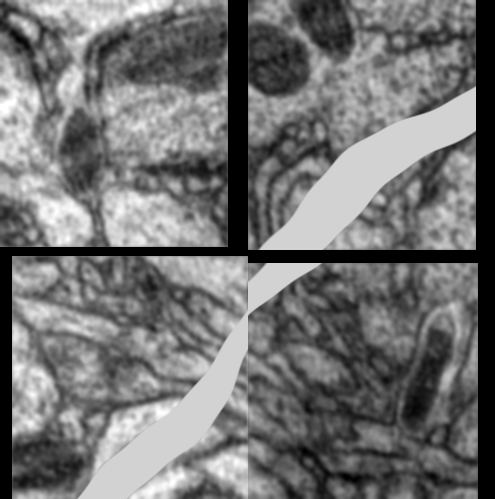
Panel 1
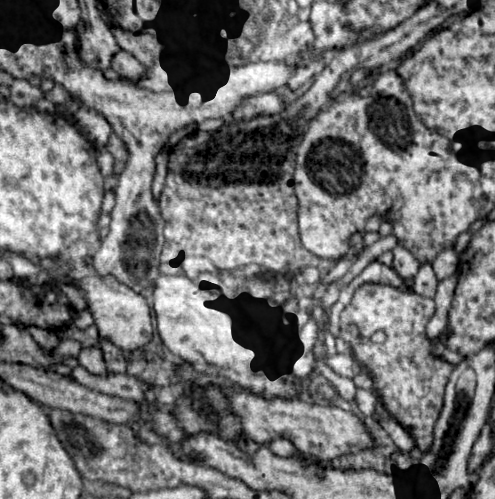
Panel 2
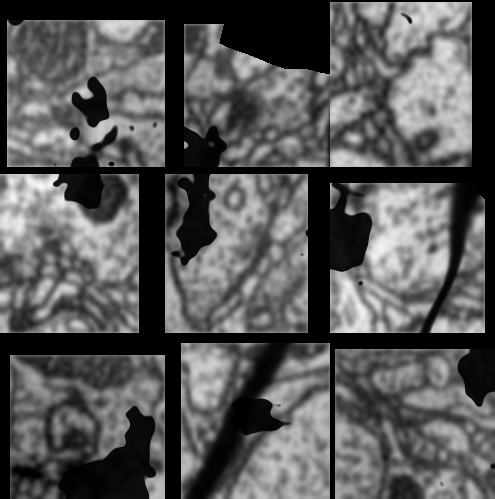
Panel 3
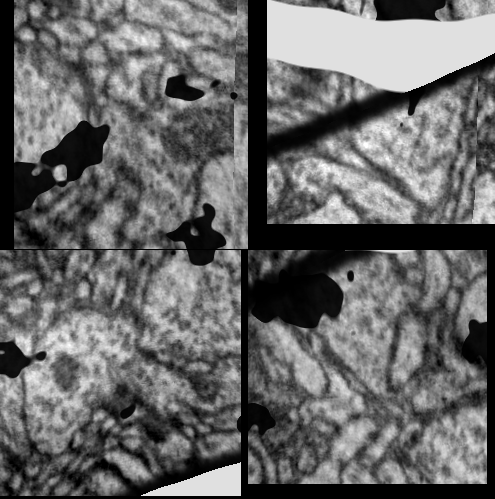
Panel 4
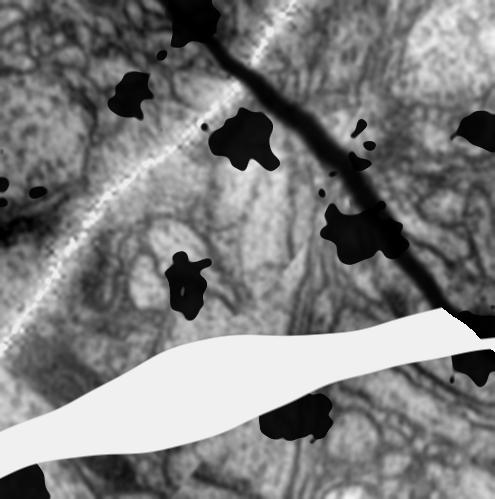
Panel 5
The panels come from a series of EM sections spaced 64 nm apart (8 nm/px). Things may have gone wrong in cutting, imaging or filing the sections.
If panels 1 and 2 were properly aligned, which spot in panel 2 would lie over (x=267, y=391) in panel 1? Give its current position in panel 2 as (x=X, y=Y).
(x=295, y=450)

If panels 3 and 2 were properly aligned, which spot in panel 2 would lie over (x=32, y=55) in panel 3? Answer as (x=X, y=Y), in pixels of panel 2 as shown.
(x=256, y=22)

